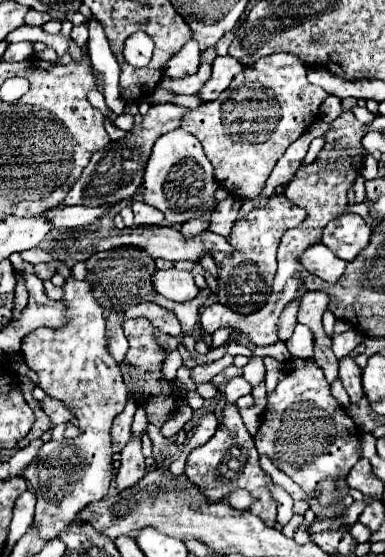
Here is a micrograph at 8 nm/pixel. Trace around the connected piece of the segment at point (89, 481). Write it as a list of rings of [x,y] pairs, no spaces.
[[[71,276],[63,284],[61,302],[67,308],[67,324],[61,328],[37,328],[21,342],[27,368],[39,376],[37,386],[41,386],[47,396],[61,400],[79,420],[77,438],[43,444],[35,460],[23,472],[37,496],[33,524],[39,528],[41,540],[57,538],[85,504],[107,496],[113,478],[111,424],[113,418],[123,412],[129,398],[119,364],[107,350],[103,308],[97,304],[89,280],[75,280]]]

